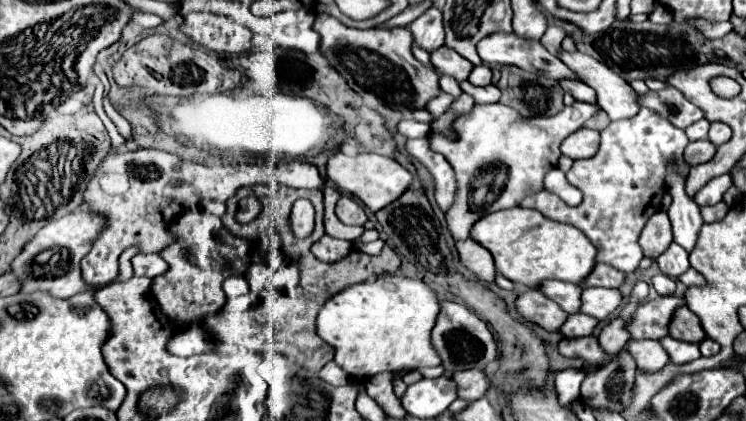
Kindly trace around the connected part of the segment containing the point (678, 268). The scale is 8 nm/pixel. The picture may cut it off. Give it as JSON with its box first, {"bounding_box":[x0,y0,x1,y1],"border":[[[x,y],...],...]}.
{"bounding_box":[657,241,689,279],"border":[[[673,241],[669,245],[669,249],[657,257],[657,265],[663,275],[677,279],[681,273],[685,273],[689,269],[689,253],[683,251],[681,245],[677,245]]]}

